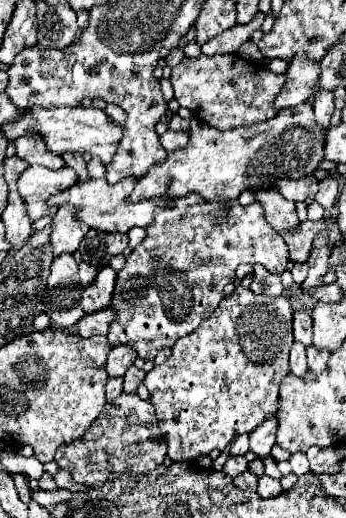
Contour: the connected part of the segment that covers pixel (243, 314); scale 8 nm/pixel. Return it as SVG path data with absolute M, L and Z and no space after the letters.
M236 285L234 293L224 297L196 331L178 339L172 347L172 355L166 363L154 367L146 377L144 385L150 391L150 403L156 409L158 427L162 439L168 445L168 457L176 463L194 461L210 451L224 451L230 441L238 435L252 433L262 421L274 417L278 411L278 387L288 369L288 353L294 343L292 339L292 303L290 293L268 297L256 295L250 287Z

